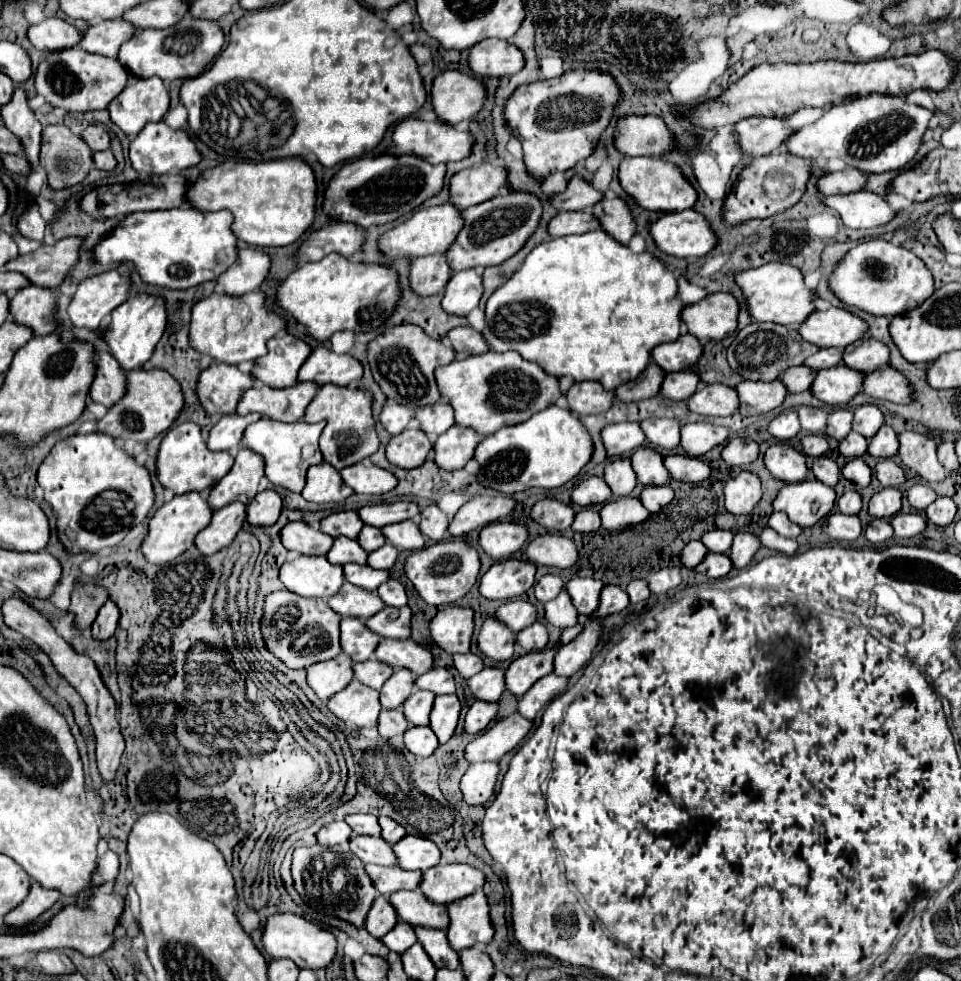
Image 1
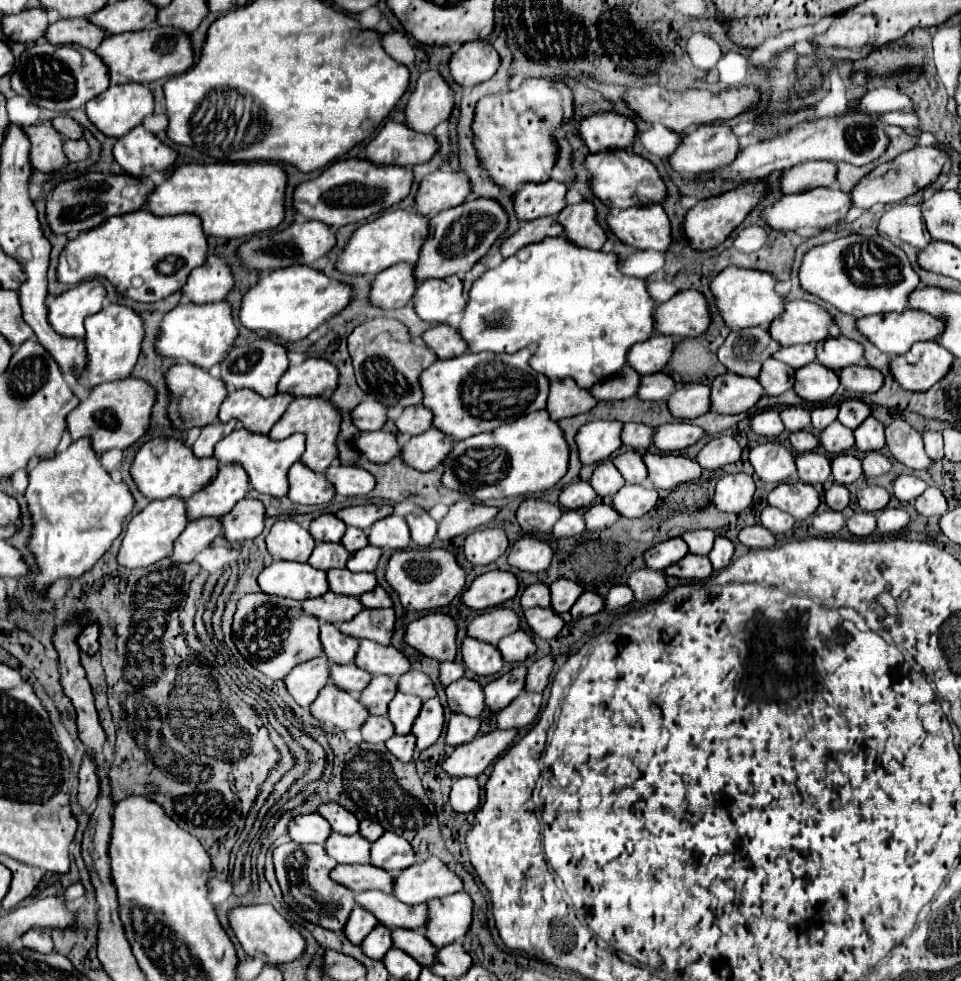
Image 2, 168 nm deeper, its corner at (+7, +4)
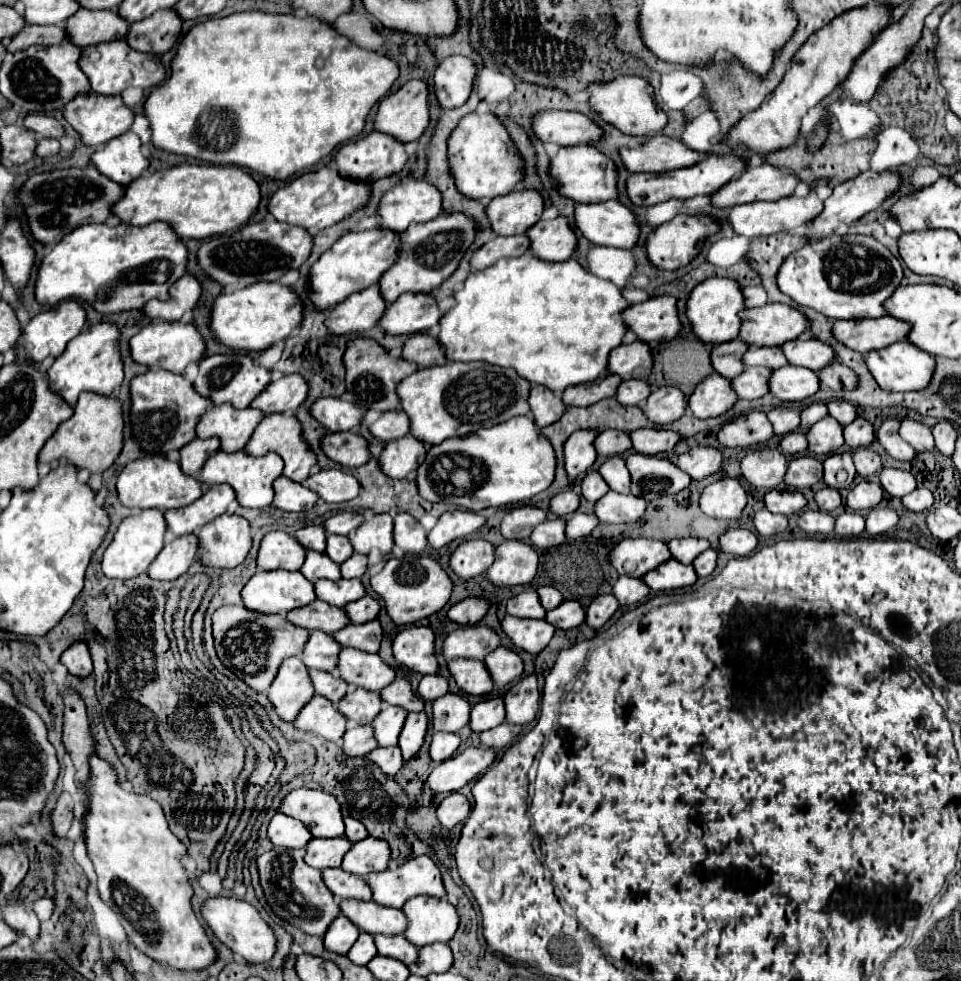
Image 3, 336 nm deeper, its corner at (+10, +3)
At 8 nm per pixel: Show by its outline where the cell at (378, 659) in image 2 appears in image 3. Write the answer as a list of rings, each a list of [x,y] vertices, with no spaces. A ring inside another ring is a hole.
[[[343,648],[339,654],[339,676],[347,684],[369,690],[383,690],[395,680],[397,672],[391,664],[381,660],[379,654],[369,654],[357,648]]]

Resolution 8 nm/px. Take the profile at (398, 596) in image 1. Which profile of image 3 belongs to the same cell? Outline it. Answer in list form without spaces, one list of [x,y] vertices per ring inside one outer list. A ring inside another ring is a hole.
[[[367,594],[367,596],[363,596],[363,598],[355,600],[355,602],[349,602],[345,606],[345,612],[347,612],[351,622],[357,622],[357,624],[369,622],[369,620],[377,618],[377,614],[379,614],[379,602],[373,596]]]

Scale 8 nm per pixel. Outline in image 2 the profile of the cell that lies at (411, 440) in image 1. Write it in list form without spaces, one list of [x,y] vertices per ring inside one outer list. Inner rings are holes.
[[[358,431],[354,449],[372,463],[386,463],[400,455],[400,445],[392,433],[386,431]]]

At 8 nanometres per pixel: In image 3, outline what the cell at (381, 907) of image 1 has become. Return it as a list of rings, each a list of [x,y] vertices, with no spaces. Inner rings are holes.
[[[341,914],[329,926],[329,930],[325,934],[325,946],[329,946],[329,950],[333,950],[337,954],[347,954],[351,950],[351,946],[357,942],[359,934],[361,934],[361,930],[349,918],[345,918]]]

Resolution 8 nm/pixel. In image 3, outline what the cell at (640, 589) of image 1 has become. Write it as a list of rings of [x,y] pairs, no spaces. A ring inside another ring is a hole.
[[[613,594],[597,596],[587,608],[587,624],[595,630],[601,630],[603,624],[615,614],[617,608],[619,608],[619,602]]]

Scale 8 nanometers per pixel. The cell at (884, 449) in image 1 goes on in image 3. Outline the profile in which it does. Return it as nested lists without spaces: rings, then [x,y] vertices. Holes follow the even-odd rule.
[[[857,418],[849,426],[845,426],[843,428],[843,436],[845,436],[845,444],[851,450],[863,448],[863,446],[871,446],[875,442],[875,430],[873,430],[871,422],[867,422],[865,418]]]

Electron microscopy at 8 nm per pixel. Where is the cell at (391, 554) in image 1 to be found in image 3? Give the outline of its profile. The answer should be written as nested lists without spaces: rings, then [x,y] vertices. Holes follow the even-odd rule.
[[[353,554],[349,560],[341,564],[341,574],[345,578],[361,578],[367,570],[367,556],[365,554]]]

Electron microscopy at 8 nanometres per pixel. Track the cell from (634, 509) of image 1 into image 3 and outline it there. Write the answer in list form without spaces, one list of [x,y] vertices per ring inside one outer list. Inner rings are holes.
[[[581,512],[571,514],[571,518],[567,520],[567,540],[589,536],[597,524],[599,520],[595,514],[581,514]]]

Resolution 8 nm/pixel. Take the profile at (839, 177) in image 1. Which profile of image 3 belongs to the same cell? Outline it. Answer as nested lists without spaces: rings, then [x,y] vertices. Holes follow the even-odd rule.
[[[773,164],[749,166],[745,174],[741,174],[735,182],[729,182],[721,190],[711,196],[715,206],[735,206],[749,204],[761,200],[779,200],[791,196],[799,184],[799,176],[795,172],[783,172]]]

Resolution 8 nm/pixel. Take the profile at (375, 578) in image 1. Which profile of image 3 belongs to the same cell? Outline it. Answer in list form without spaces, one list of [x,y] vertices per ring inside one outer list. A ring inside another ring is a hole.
[[[353,578],[353,580],[319,580],[315,584],[315,594],[319,600],[325,600],[327,604],[333,604],[333,606],[345,606],[347,602],[353,602],[357,598],[363,598],[365,596],[365,586],[361,580]]]

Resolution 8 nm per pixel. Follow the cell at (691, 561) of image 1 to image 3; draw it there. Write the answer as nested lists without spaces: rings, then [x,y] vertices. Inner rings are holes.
[[[627,538],[615,546],[609,560],[617,572],[631,578],[641,578],[671,558],[669,546],[661,540]]]

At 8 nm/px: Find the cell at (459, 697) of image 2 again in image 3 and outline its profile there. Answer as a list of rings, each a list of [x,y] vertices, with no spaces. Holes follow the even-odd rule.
[[[445,694],[433,702],[433,728],[445,732],[457,732],[469,724],[471,706],[461,694]]]

